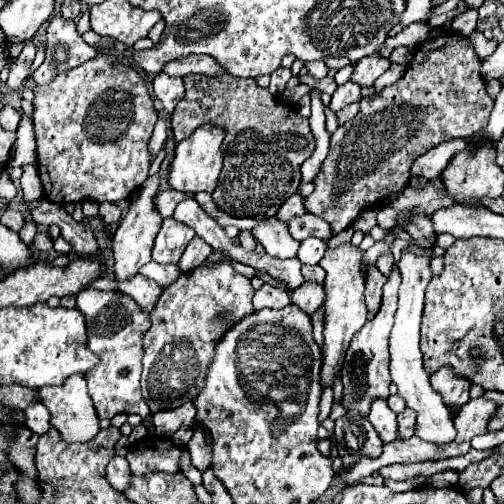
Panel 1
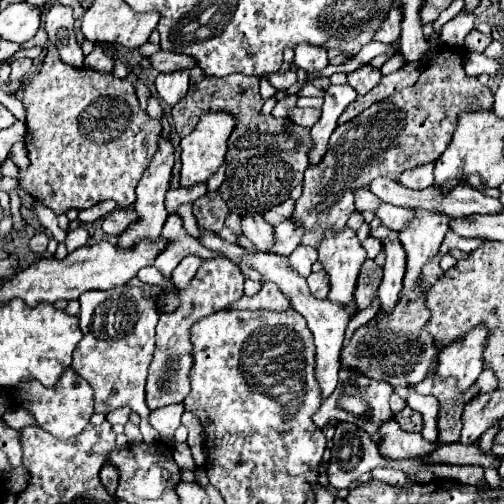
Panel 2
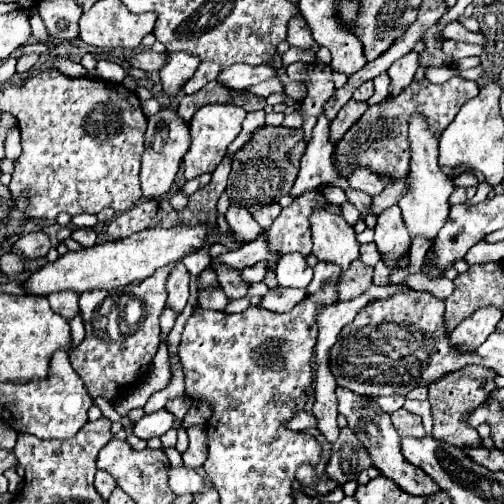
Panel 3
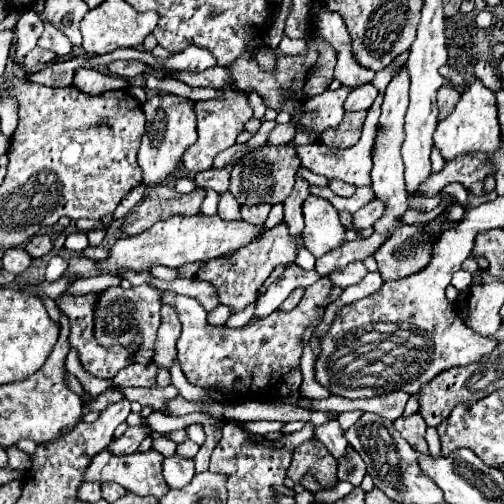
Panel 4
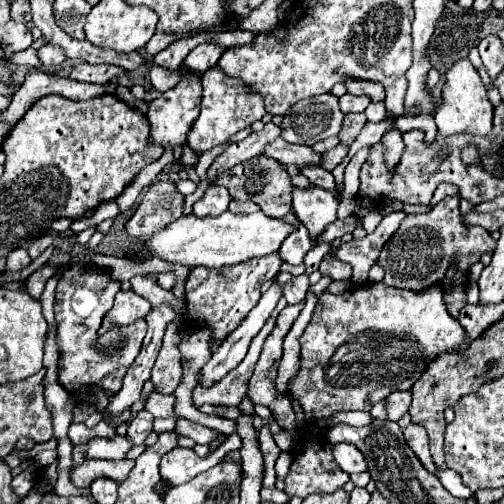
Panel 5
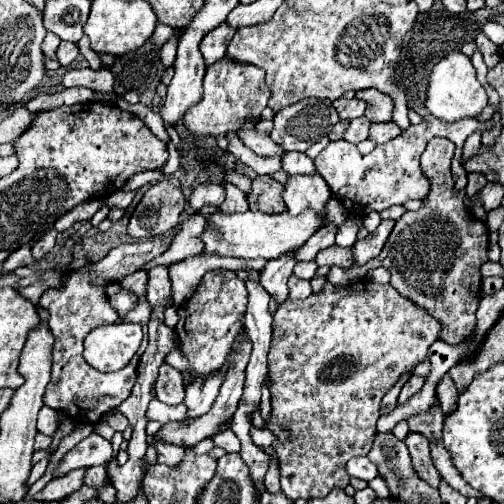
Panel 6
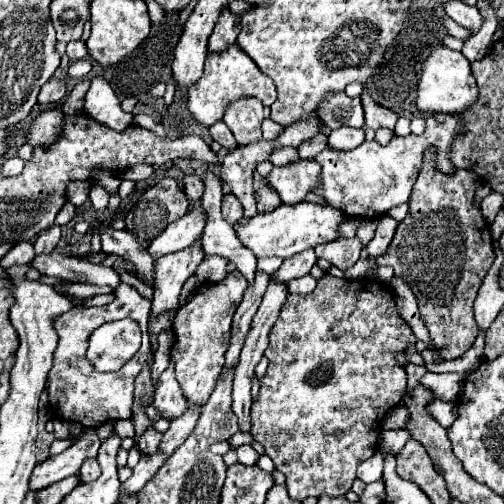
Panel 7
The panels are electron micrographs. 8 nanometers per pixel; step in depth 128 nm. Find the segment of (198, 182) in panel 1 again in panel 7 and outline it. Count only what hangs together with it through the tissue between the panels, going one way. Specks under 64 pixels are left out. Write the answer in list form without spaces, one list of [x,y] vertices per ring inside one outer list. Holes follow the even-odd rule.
[[[236,44],[230,46],[226,52],[222,54],[210,54],[206,58],[206,66],[204,66],[204,74],[198,80],[196,86],[192,86],[188,90],[188,110],[190,114],[204,126],[212,126],[216,122],[222,122],[224,118],[224,108],[228,104],[232,104],[232,100],[240,100],[240,98],[260,98],[260,102],[264,106],[272,106],[272,102],[276,100],[276,88],[272,84],[272,80],[262,74],[256,64],[252,62],[250,56],[246,56]]]

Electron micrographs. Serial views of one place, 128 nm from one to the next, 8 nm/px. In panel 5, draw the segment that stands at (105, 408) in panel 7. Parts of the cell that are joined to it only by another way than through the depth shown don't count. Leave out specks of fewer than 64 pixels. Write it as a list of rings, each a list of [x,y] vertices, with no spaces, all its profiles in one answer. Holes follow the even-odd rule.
[[[72,264],[64,276],[58,282],[56,288],[56,304],[54,304],[54,314],[56,314],[56,324],[58,324],[58,350],[62,352],[60,360],[60,374],[58,382],[68,390],[76,392],[80,384],[90,386],[96,384],[110,394],[116,394],[122,386],[122,378],[134,358],[138,356],[144,336],[146,336],[147,323],[145,319],[140,319],[134,324],[134,330],[130,328],[113,328],[102,336],[98,336],[98,328],[102,324],[104,314],[112,308],[114,294],[118,292],[120,284],[110,280],[104,274],[84,270],[84,266]],[[92,302],[96,306],[92,306]],[[94,340],[106,347],[114,347],[111,354],[104,354],[102,351],[92,348]]]

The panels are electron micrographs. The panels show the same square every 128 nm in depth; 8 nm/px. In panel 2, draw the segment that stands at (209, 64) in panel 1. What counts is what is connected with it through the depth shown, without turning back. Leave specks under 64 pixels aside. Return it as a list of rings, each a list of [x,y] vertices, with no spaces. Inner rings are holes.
[[[156,52],[152,58],[152,68],[158,72],[174,72],[174,70],[190,70],[196,64],[196,60],[192,60],[186,54],[174,54],[174,52]]]

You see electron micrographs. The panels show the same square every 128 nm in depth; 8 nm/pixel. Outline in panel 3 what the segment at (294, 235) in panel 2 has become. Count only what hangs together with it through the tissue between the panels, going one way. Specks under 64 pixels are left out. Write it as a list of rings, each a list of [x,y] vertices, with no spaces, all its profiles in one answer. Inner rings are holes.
[[[260,234],[254,242],[244,244],[238,252],[226,252],[226,254],[220,254],[220,256],[216,256],[212,260],[224,262],[234,270],[242,270],[242,268],[254,266],[256,262],[264,262],[264,260],[270,266],[274,266],[280,260],[280,256],[276,256],[272,250],[268,250],[268,238]],[[168,264],[168,268],[158,268],[148,280],[144,280],[138,286],[124,286],[112,292],[92,290],[80,294],[80,314],[84,320],[86,336],[76,348],[70,350],[70,364],[74,372],[84,380],[92,398],[100,396],[110,404],[116,404],[116,400],[120,400],[122,394],[130,392],[142,382],[142,378],[146,378],[158,350],[154,348],[158,344],[158,334],[160,334],[158,304],[162,306],[162,300],[158,302],[158,296],[154,296],[156,294],[154,286],[150,284],[166,282],[172,266],[174,264]],[[130,298],[136,298],[142,304],[142,316],[134,324],[128,324],[124,314],[126,300]]]

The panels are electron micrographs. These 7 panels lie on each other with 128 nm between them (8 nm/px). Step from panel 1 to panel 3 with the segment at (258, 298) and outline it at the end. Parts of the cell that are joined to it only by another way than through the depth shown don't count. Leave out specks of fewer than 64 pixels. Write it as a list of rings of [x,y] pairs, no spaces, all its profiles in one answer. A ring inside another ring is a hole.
[[[206,288],[198,294],[198,304],[200,308],[214,308],[214,310],[224,310],[228,304],[228,298],[220,288]],[[272,288],[268,294],[262,298],[262,308],[270,312],[288,312],[292,310],[302,298],[306,296],[306,290],[296,290],[296,288]]]

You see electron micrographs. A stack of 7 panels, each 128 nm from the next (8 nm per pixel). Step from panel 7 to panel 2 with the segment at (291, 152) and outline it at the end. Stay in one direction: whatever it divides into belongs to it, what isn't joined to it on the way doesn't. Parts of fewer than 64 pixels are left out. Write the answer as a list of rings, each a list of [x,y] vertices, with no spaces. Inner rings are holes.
[[[380,204],[376,216],[382,220],[384,226],[392,228],[392,230],[398,230],[404,226],[404,222],[408,224],[408,220],[412,220],[414,212],[412,210],[406,210],[406,208],[396,208],[396,206],[390,206],[390,204]]]

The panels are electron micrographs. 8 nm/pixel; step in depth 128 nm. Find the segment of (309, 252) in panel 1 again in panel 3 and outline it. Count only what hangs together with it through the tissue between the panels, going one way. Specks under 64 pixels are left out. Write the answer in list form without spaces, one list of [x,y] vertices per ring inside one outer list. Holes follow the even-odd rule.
[[[292,252],[282,256],[276,266],[276,278],[280,286],[288,288],[306,288],[312,280],[312,268],[306,262],[306,256]]]

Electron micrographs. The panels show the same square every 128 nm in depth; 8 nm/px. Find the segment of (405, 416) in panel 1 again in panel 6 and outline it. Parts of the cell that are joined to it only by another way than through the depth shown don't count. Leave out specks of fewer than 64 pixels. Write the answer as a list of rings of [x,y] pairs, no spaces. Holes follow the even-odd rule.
[[[410,432],[404,442],[406,442],[408,450],[410,450],[412,464],[414,464],[416,472],[418,472],[418,476],[420,476],[422,480],[426,480],[430,486],[436,488],[438,482],[440,482],[440,474],[438,474],[438,470],[436,470],[434,464],[432,464],[428,438],[426,438],[426,436],[420,436],[418,432]]]

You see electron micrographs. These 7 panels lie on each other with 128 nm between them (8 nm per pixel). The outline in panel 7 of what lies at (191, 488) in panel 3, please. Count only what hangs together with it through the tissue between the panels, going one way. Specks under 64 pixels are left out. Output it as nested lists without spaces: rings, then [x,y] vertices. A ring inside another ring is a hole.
[[[152,426],[140,436],[140,450],[148,452],[150,456],[156,452],[160,452],[160,440],[162,440],[162,432],[156,432]]]

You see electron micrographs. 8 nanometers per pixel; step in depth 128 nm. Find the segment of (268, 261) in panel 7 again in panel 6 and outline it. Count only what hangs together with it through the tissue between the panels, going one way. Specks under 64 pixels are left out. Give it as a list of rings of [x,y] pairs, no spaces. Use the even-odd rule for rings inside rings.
[[[192,256],[186,258],[182,262],[170,264],[168,272],[170,272],[170,280],[175,289],[173,291],[174,306],[180,308],[180,304],[184,304],[184,300],[188,300],[192,296],[192,292],[196,290],[196,282],[214,268],[224,268],[224,270],[244,270],[244,268],[254,268],[254,270],[262,270],[266,266],[264,258],[256,258],[256,260],[244,260],[244,258],[226,258],[226,256]]]

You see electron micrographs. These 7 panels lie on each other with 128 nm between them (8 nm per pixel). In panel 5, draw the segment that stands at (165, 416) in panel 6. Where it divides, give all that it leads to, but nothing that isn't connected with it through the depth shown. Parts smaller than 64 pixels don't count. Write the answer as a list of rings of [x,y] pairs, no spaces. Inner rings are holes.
[[[204,404],[198,409],[205,414],[220,415],[229,419],[237,419],[240,416],[238,407],[233,406]]]

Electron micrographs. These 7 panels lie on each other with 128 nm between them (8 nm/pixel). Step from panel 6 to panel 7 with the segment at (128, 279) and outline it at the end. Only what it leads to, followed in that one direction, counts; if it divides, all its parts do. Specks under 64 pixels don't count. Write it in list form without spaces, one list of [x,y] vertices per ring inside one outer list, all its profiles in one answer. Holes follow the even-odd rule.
[[[40,254],[32,260],[32,266],[40,274],[48,274],[58,280],[70,280],[78,284],[112,286],[120,284],[120,274],[104,264],[92,264],[86,258],[64,256],[64,254]]]

